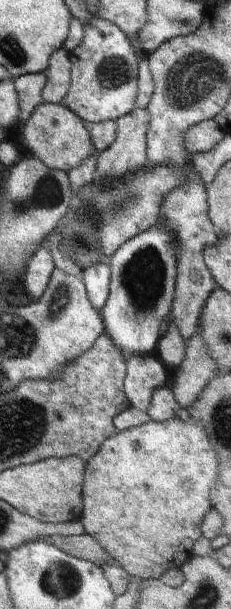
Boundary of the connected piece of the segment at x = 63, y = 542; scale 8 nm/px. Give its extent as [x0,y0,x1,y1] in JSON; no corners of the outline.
[39,533,113,565]

